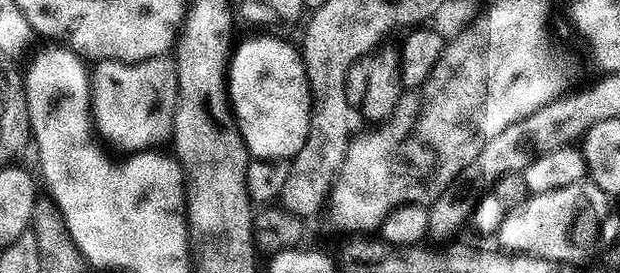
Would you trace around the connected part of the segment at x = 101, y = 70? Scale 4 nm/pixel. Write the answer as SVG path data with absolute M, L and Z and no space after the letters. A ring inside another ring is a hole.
M155 56L153 60L141 60L135 64L121 64L118 60L99 60L93 65L92 71L90 72L90 90L88 95L90 98L90 114L92 117L93 131L97 133L107 145L110 143L112 147L119 148L122 154L133 154L136 152L154 150L162 146L165 140L167 143L167 141L173 137L174 111L178 105L178 69L175 68L173 59L167 58L166 56Z

